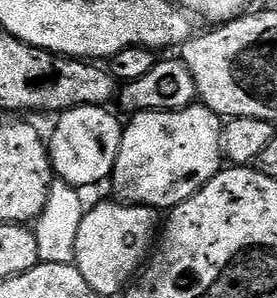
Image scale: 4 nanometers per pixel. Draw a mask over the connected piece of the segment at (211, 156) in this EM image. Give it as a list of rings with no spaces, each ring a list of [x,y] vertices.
[[[194,105],[185,107],[181,111],[139,111],[132,116],[130,123],[124,124],[121,133],[121,144],[119,145],[119,157],[115,161],[115,169],[111,176],[111,184],[113,183],[113,191],[118,200],[123,203],[133,203],[136,207],[151,207],[154,209],[172,209],[178,207],[183,201],[190,199],[201,187],[206,187],[213,178],[217,176],[217,172],[223,167],[223,152],[221,149],[221,132],[223,130],[222,116],[210,111],[204,105]]]

